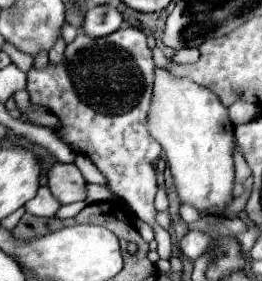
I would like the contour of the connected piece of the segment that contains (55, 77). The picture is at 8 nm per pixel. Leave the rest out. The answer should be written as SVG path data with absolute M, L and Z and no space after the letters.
M122 27L106 37L88 37L80 31L66 47L64 61L60 65L48 65L46 71L32 69L28 73L26 89L32 103L44 105L60 119L64 141L80 147L108 179L110 189L138 219L154 229L160 259L170 259L170 233L158 225L158 211L154 209L154 195L158 191L154 161L160 157L162 147L146 129L154 69L152 51L148 49L146 35L142 31Z

